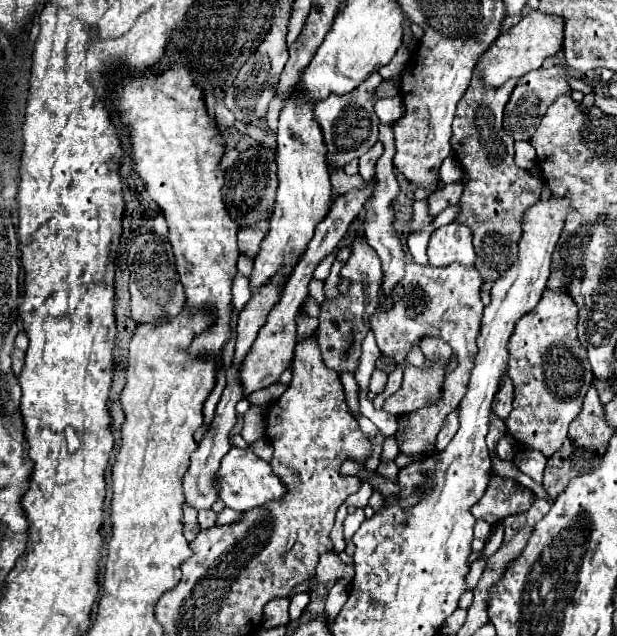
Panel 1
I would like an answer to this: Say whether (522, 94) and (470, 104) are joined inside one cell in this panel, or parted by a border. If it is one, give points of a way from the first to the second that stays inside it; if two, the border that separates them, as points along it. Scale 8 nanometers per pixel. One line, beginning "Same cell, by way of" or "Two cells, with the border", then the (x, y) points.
Two cells, with the border (514, 142), (513, 137), (504, 130), (502, 118), (505, 105), (509, 101), (513, 89), (518, 85), (517, 80)

